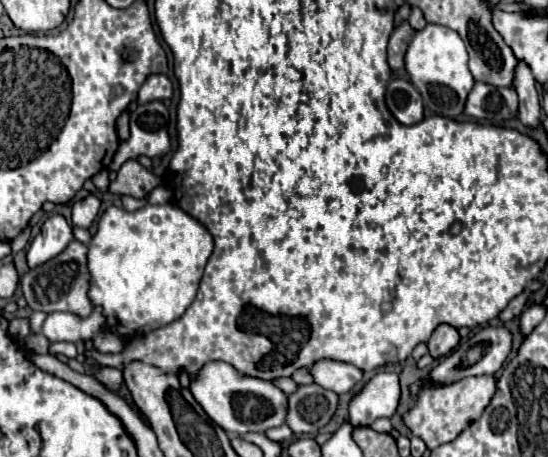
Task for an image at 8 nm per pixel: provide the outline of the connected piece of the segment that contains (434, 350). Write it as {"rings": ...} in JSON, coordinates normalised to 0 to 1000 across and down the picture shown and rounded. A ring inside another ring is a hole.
{"rings":[[[812,707],[801,711],[801,716],[790,724],[786,742],[779,746],[783,772],[786,772],[790,781],[808,781],[808,777],[823,772],[823,768],[834,759],[834,751],[838,751],[838,729],[834,729],[834,720],[823,716],[823,711],[812,711]]]}

